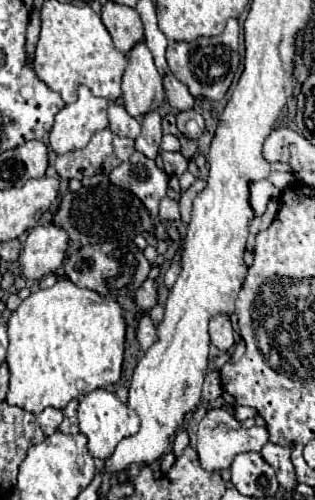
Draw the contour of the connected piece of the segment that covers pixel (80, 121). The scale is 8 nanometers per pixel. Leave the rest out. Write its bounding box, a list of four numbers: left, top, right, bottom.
[49,87,109,155]

